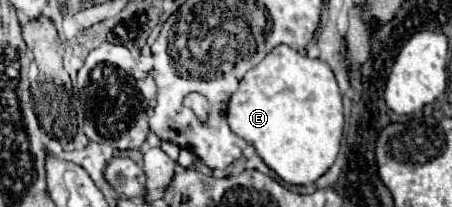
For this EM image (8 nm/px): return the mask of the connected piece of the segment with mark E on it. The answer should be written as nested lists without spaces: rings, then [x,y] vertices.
[[[287,45],[275,47],[257,67],[253,67],[239,83],[239,89],[229,99],[227,121],[235,135],[251,143],[263,163],[273,169],[285,183],[313,185],[329,171],[339,155],[343,137],[343,103],[341,91],[331,67],[319,59],[309,59]]]

